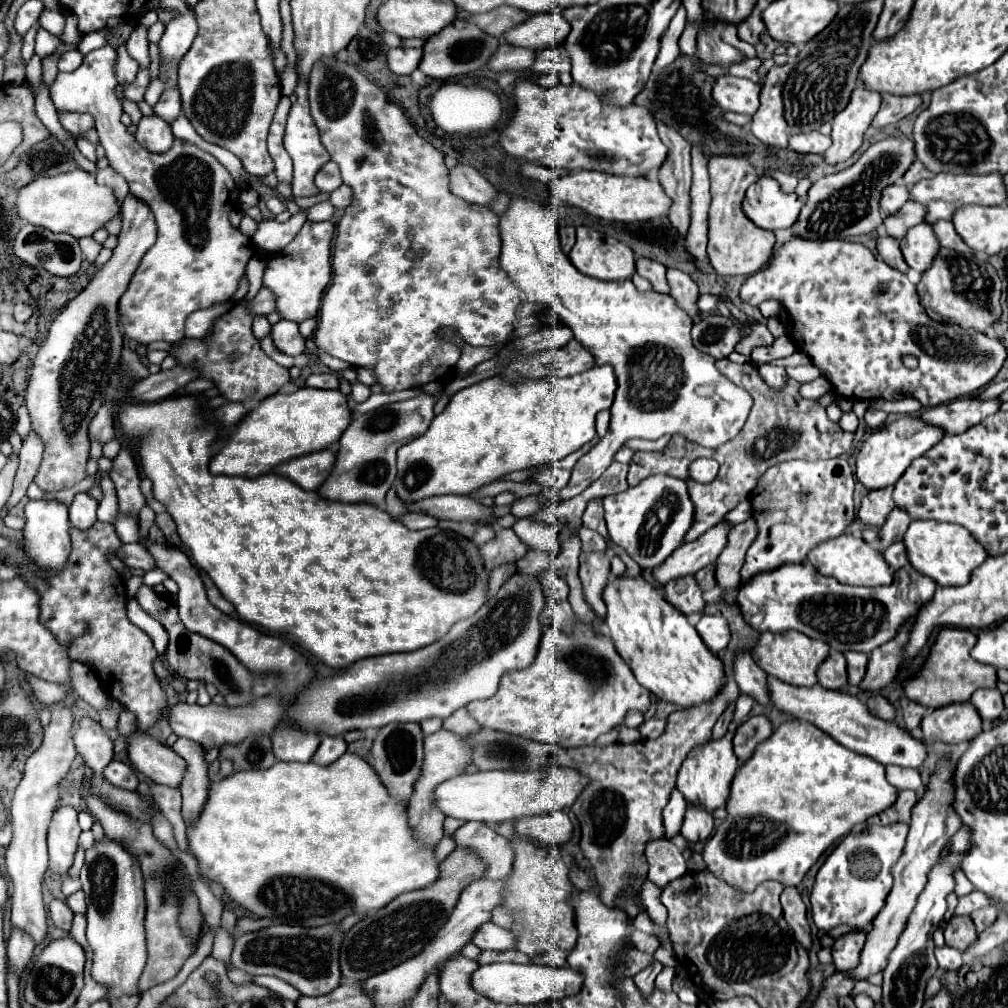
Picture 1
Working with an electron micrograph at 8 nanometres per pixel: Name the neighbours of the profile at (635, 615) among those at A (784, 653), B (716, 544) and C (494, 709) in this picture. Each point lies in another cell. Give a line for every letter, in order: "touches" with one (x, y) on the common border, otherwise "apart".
A: apart
B: touches (656, 583)
C: touches (626, 663)

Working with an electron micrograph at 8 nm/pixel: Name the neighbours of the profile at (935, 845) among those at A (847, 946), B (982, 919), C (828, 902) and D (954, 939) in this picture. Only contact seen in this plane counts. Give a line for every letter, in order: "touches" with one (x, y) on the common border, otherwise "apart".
A: touches (859, 953)
B: apart
C: touches (892, 879)
D: apart

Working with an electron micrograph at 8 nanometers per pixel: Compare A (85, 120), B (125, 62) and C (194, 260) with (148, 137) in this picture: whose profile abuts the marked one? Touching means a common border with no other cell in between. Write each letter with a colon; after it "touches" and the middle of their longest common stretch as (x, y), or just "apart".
A: apart
B: apart
C: touches (151, 150)

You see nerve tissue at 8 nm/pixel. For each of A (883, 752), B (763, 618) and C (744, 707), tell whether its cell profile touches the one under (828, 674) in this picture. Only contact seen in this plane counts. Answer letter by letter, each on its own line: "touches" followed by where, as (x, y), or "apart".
A: touches (830, 688)
B: touches (837, 651)
C: apart

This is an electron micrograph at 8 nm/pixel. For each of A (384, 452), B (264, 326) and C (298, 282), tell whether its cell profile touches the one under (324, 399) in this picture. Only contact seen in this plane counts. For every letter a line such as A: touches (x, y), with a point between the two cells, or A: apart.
A: touches (345, 429)
B: apart
C: apart

